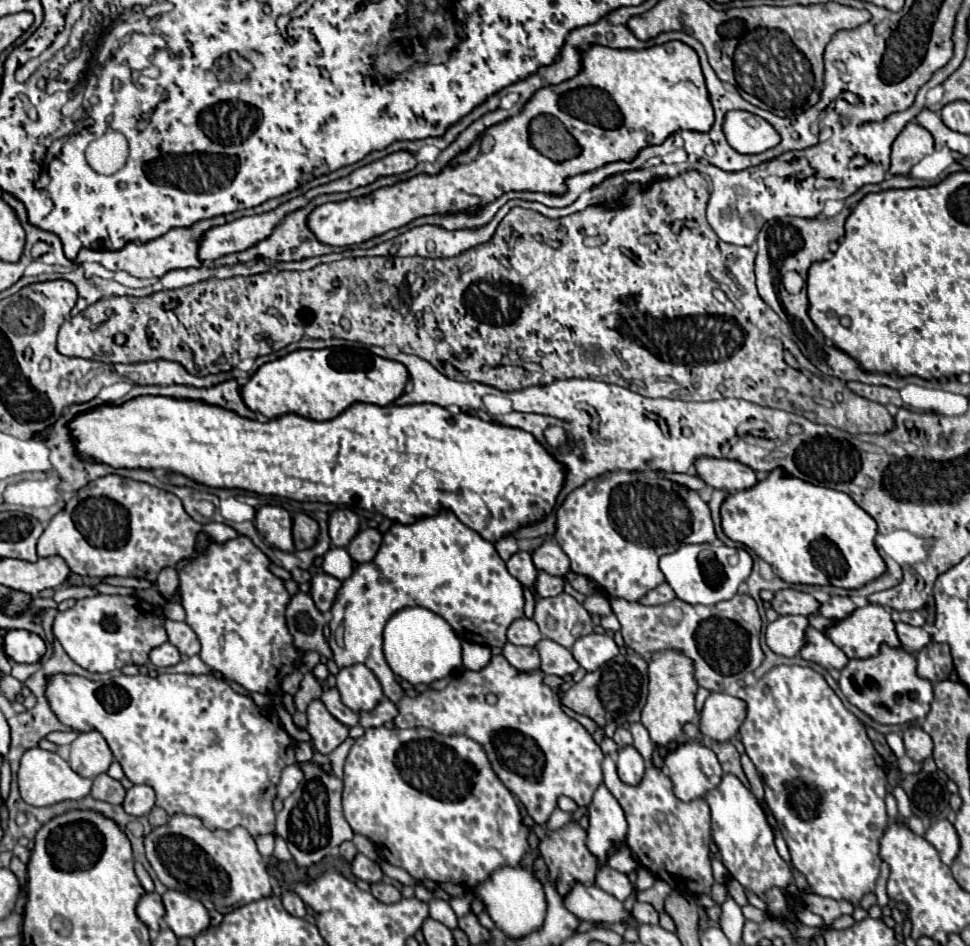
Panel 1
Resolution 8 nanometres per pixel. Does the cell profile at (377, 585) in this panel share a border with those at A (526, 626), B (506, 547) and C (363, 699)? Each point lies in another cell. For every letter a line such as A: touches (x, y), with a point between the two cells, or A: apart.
A: touches (510, 625)
B: touches (498, 554)
C: touches (372, 672)

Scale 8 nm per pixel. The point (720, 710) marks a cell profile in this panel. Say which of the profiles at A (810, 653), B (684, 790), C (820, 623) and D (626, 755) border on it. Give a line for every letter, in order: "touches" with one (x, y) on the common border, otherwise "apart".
A: apart
B: touches (700, 733)
C: apart
D: apart

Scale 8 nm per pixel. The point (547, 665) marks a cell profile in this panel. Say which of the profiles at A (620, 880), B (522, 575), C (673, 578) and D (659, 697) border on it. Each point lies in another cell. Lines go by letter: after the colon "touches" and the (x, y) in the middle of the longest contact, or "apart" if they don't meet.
A: apart
B: apart
C: apart
D: apart

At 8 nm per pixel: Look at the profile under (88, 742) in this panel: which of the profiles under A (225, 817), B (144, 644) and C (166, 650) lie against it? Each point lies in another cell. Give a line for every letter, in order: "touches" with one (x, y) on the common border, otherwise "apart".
A: touches (104, 740)
B: apart
C: apart

